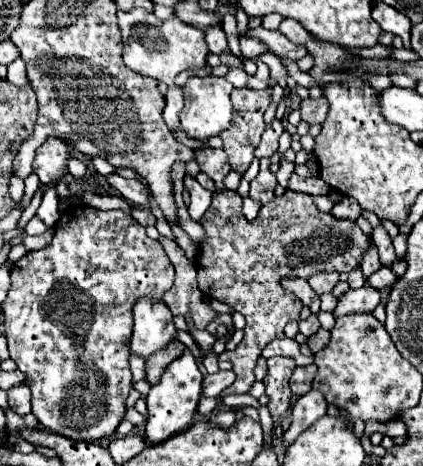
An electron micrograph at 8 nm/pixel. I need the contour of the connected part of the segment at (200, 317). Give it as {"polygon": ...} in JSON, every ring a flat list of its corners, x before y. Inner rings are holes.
{"polygon":[[160,236,158,242,164,246,166,256,170,258,174,270,176,270,176,280,170,290,162,296,172,312,172,316,192,316,196,328,206,330,208,324,218,316,208,304,202,304,202,292,198,290,196,282,196,266,192,260,186,258,182,248,166,236]]}

